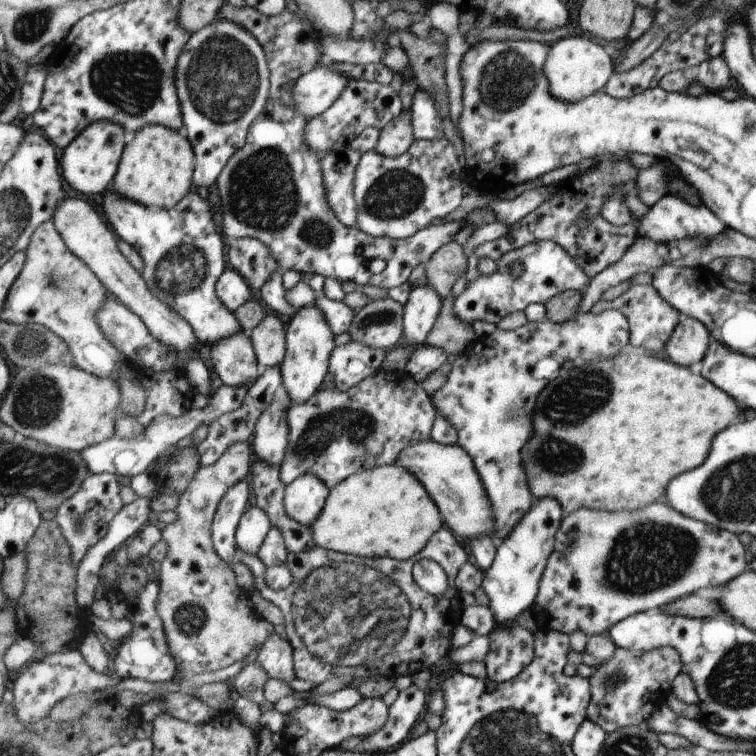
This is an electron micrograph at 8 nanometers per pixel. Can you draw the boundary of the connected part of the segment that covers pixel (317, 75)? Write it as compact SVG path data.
M318 64L312 69L313 72L309 71L309 76L305 76L301 84L297 80L299 96L291 96L295 110L305 118L318 116L331 107L348 82L347 76L335 72L333 68Z

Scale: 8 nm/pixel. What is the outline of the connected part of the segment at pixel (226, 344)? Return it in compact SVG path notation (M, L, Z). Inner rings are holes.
M245 331L219 340L210 352L212 368L223 384L241 388L257 382L257 355L251 337Z

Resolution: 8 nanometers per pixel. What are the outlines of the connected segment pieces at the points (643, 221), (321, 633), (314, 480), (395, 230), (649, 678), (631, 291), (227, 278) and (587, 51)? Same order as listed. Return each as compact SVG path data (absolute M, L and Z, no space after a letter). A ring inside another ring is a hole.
M663 195L650 209L635 220L635 230L637 236L649 238L657 244L667 244L682 238L693 238L693 236L705 236L705 238L715 238L717 234L723 232L724 224L705 206L691 206L676 195Z
M439 528L428 540L427 546L411 559L398 561L389 557L358 557L325 550L321 547L309 548L307 552L287 554L284 565L291 574L291 584L284 589L273 591L265 584L264 564L255 554L247 554L239 548L236 560L247 564L255 576L254 589L262 599L277 606L284 614L283 628L286 640L292 645L292 666L294 678L321 683L335 675L368 677L381 675L395 679L399 674L413 675L420 670L431 670L441 666L449 651L450 636L460 624L463 604L461 592L454 585L459 567L467 560L467 554L447 528ZM419 559L433 560L446 574L447 588L441 595L423 592L412 579L411 567Z
M301 474L284 486L283 510L299 526L310 527L321 514L330 489L313 474Z
M441 137L439 140L414 139L409 148L396 156L389 158L381 156L373 150L360 154L360 162L356 172L353 172L353 196L356 199L356 226L361 232L372 237L390 239L407 239L415 235L421 228L431 225L431 220L443 218L453 212L463 198L461 183L464 180L464 167L457 162L457 154L449 140Z
M671 646L654 647L653 650L625 650L616 647L613 654L594 668L589 679L589 703L587 716L603 730L610 733L623 726L637 726L651 712L657 710L665 692L669 692L671 680L679 672L679 654Z
M651 284L632 285L612 301L601 298L590 308L593 314L606 310L616 310L625 316L625 320L628 320L629 344L644 354L654 354L663 350L677 324L677 310L665 301Z
M230 267L216 284L216 292L225 306L234 313L251 300L253 292L244 275Z
M569 36L552 42L547 58L543 62L543 69L545 80L548 81L549 93L565 102L577 102L595 92L603 91L609 76L615 72L612 59L606 54L601 44L598 42L595 44L579 36Z

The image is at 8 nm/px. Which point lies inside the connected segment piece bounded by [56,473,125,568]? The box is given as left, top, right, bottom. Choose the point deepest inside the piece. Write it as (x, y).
(85, 518)

